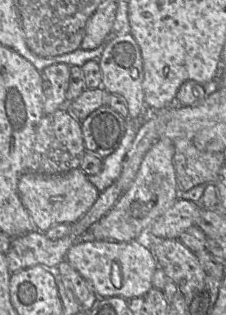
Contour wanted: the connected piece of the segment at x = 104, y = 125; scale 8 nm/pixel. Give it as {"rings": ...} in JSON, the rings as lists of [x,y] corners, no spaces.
{"rings":[[[105,105],[82,121],[81,129],[86,151],[104,159],[121,143],[126,131],[126,119]]]}

